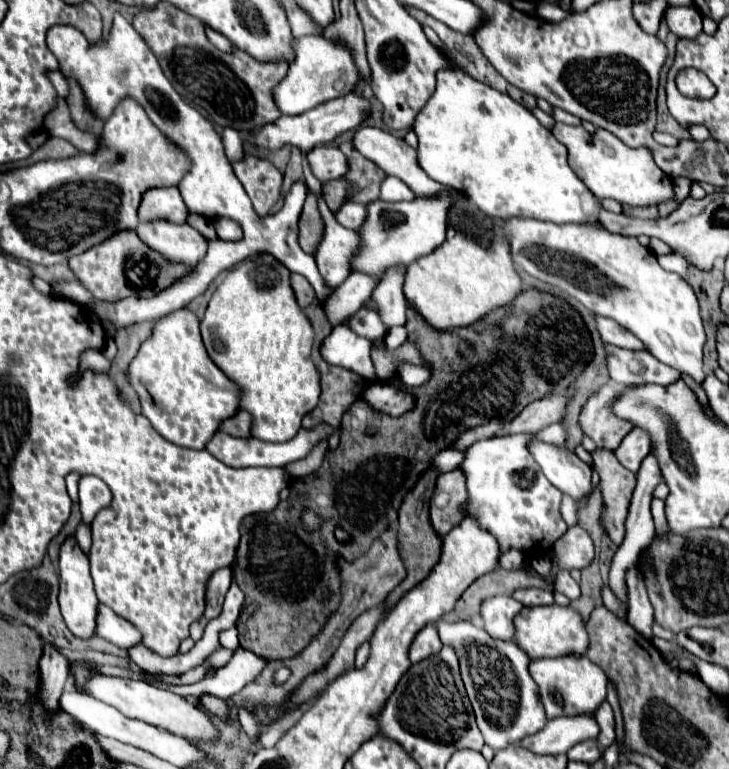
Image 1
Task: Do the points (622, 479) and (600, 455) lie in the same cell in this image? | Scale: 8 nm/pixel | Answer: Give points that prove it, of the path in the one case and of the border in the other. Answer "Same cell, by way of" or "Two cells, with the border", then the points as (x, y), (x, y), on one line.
Same cell, by way of (606, 471)

